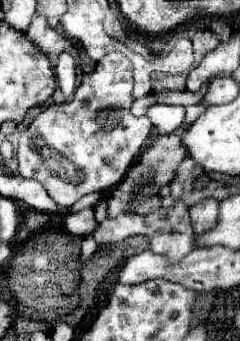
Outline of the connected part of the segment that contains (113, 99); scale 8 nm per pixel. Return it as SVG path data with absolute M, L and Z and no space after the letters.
M108 53L92 73L84 75L80 87L76 89L76 97L72 101L66 101L62 105L50 105L20 135L18 153L16 153L20 175L40 181L46 187L48 195L60 207L70 207L88 193L108 191L116 183L120 183L120 179L128 173L128 167L132 167L134 157L140 153L142 145L146 143L152 131L150 119L138 119L130 113L130 107L134 103L132 85L134 79L132 79L130 61L120 53Z

